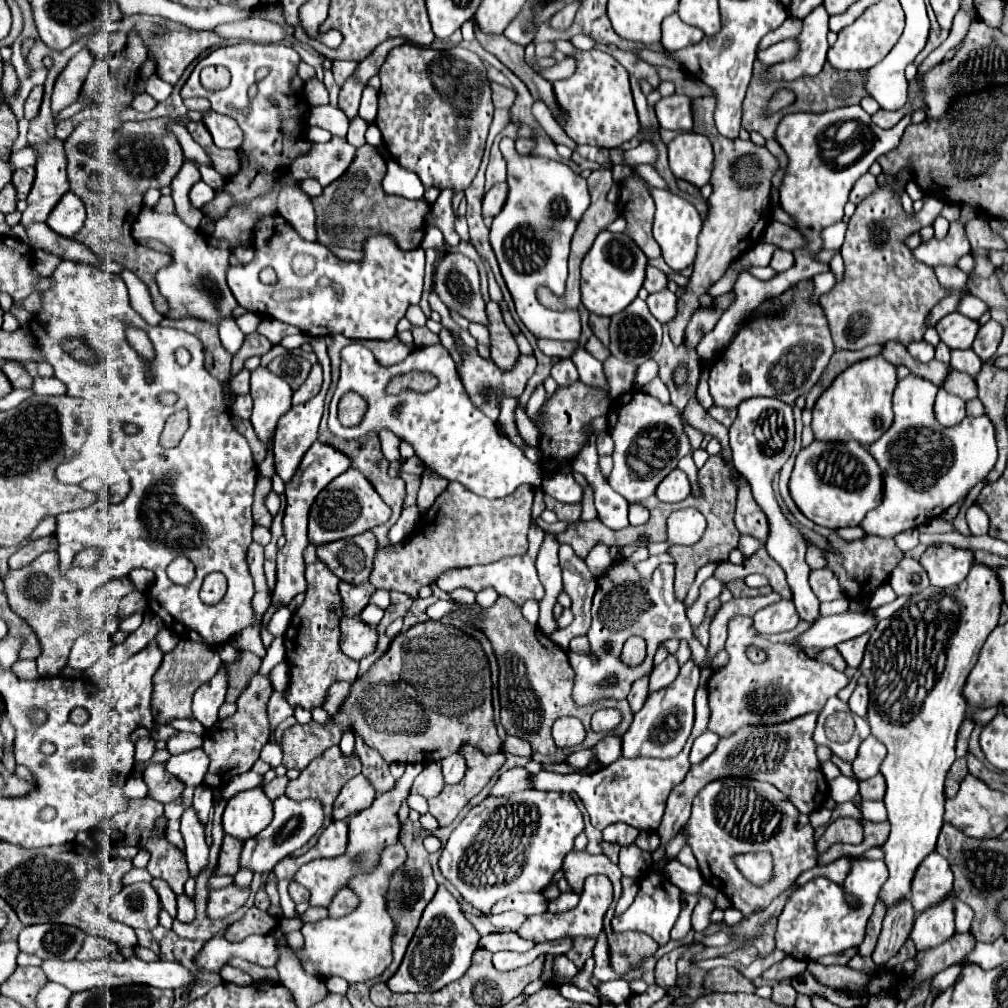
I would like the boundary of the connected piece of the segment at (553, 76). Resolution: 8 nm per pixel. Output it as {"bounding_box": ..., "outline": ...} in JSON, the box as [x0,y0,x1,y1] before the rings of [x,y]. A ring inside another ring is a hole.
{"bounding_box":[541,58,575,80],"outline":[[[565,58],[563,62],[557,62],[553,68],[543,68],[541,76],[547,80],[561,80],[567,78],[575,72],[575,60],[573,58]]]}

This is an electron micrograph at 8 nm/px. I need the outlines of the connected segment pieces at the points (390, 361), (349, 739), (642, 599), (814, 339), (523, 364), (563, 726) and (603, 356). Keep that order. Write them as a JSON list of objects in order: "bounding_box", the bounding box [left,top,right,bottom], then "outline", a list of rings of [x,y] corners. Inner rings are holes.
[{"bounding_box":[367,336,413,366],"outline":[[[393,336],[391,340],[385,340],[385,342],[367,340],[367,348],[373,350],[373,356],[379,360],[381,366],[395,366],[395,364],[403,362],[409,356],[409,352],[413,350],[413,346],[403,344],[397,336]]]},{"bounding_box":[339,730,355,756],"outline":[[[345,730],[343,736],[341,736],[341,742],[339,742],[339,748],[343,750],[345,756],[351,756],[355,752],[355,740],[353,740],[353,732],[351,730]]]},{"bounding_box":[575,562,712,704],"outline":[[[613,562],[603,574],[597,578],[597,590],[593,596],[591,606],[591,652],[597,656],[599,662],[591,664],[591,684],[575,684],[575,702],[577,704],[589,704],[597,698],[615,698],[623,700],[627,698],[631,686],[635,680],[647,676],[647,672],[653,670],[653,656],[657,652],[657,646],[663,644],[669,638],[687,640],[691,648],[691,659],[700,670],[711,667],[712,662],[707,656],[707,650],[700,642],[697,642],[691,634],[691,622],[685,614],[683,602],[675,600],[673,594],[673,578],[675,570],[671,570],[671,564],[659,564],[649,580],[643,580],[633,564],[627,562]],[[641,636],[647,642],[647,658],[643,664],[629,668],[619,660],[621,648],[627,638]],[[607,678],[615,678],[615,684],[605,686],[601,690],[601,682]]]},{"bounding_box":[709,280,835,410],"outline":[[[813,280],[797,282],[793,288],[793,304],[775,314],[745,322],[733,342],[711,364],[709,390],[715,406],[731,410],[753,396],[771,396],[793,406],[799,396],[807,394],[815,386],[827,368],[835,348],[823,308],[811,302],[815,288]]]},{"bounding_box":[457,346,537,422],"outline":[[[457,346],[457,350],[459,350],[461,356],[463,356],[463,366],[459,366],[457,372],[459,372],[459,376],[461,376],[461,382],[463,382],[463,386],[465,386],[467,394],[469,394],[469,398],[471,398],[471,402],[473,402],[487,418],[491,418],[493,422],[497,422],[501,396],[519,398],[519,396],[523,394],[525,384],[527,384],[527,380],[533,376],[533,370],[535,370],[535,364],[537,364],[537,362],[535,362],[535,356],[519,356],[517,364],[515,364],[515,368],[513,368],[511,372],[501,372],[493,360],[481,358],[481,356],[477,354],[477,350],[467,348],[467,346],[463,346],[463,348]]]},{"bounding_box":[553,718,585,748],"outline":[[[559,718],[553,724],[553,740],[563,748],[581,744],[585,738],[585,728],[577,718]]]},{"bounding_box":[585,336,609,362],"outline":[[[591,336],[589,338],[589,342],[587,342],[587,346],[585,346],[585,350],[589,350],[599,362],[605,362],[607,358],[609,358],[609,350],[595,338],[595,336]]]}]

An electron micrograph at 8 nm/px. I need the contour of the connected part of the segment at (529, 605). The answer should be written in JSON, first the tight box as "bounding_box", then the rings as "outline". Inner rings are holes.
{"bounding_box":[523,600,539,624],"outline":[[[529,600],[523,604],[523,616],[531,622],[531,624],[537,624],[537,618],[539,618],[539,604],[535,600]]]}

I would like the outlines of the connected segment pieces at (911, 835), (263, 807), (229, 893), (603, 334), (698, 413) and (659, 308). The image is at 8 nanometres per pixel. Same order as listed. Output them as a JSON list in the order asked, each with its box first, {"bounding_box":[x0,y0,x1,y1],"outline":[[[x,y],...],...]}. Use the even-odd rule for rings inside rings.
[{"bounding_box":[859,564,1003,910],"outline":[[[975,564],[975,566],[971,568],[971,572],[967,574],[967,580],[963,580],[963,582],[957,586],[957,590],[953,592],[953,600],[959,604],[959,622],[957,622],[957,626],[955,626],[955,630],[953,630],[953,634],[951,634],[951,648],[941,648],[941,652],[939,652],[939,664],[937,664],[937,662],[933,664],[933,660],[931,660],[933,654],[925,654],[925,656],[919,654],[919,656],[917,656],[917,650],[913,650],[913,652],[909,650],[909,644],[905,642],[907,638],[905,638],[905,634],[903,634],[905,624],[903,624],[903,620],[901,620],[901,612],[897,612],[895,616],[891,616],[891,618],[887,618],[887,620],[881,620],[881,622],[875,626],[875,630],[871,632],[871,640],[869,640],[869,644],[867,644],[867,652],[865,652],[863,662],[861,662],[861,666],[859,666],[861,672],[863,672],[863,676],[867,676],[867,680],[869,680],[871,700],[869,700],[869,714],[867,714],[867,720],[869,720],[869,724],[871,724],[871,734],[877,736],[877,738],[887,746],[887,778],[885,778],[885,782],[887,782],[887,792],[885,792],[885,808],[887,808],[887,812],[889,812],[891,834],[889,834],[889,840],[887,840],[885,844],[881,844],[881,848],[885,850],[885,864],[887,864],[887,868],[889,868],[889,878],[887,878],[887,882],[883,884],[883,888],[881,888],[881,892],[879,892],[879,900],[885,904],[885,910],[893,908],[895,904],[899,904],[901,900],[907,900],[907,898],[911,896],[911,880],[913,880],[913,874],[915,874],[917,866],[923,862],[923,856],[929,856],[929,854],[935,850],[935,842],[937,842],[939,830],[941,830],[941,826],[943,826],[943,804],[945,804],[945,790],[943,790],[943,784],[945,784],[945,774],[947,774],[947,770],[951,768],[951,764],[955,762],[955,738],[957,738],[957,730],[959,730],[961,722],[965,720],[965,710],[967,710],[967,704],[963,704],[963,694],[961,694],[961,690],[963,690],[963,684],[965,684],[965,680],[967,680],[971,668],[975,666],[975,660],[977,660],[977,656],[979,656],[979,648],[983,646],[983,642],[987,640],[987,636],[991,634],[991,630],[997,626],[999,612],[1001,612],[1003,594],[1001,594],[1001,588],[999,588],[999,580],[995,578],[995,572],[991,572],[989,566]],[[909,684],[919,684],[917,690],[915,690],[915,694],[909,694],[909,692],[907,692],[907,690],[909,690]],[[891,690],[905,690],[905,692],[907,692],[905,698],[909,698],[909,702],[911,702],[907,708],[903,706],[903,710],[901,710],[899,716],[887,714],[887,710],[883,710],[883,708],[887,708],[887,700],[889,700],[889,692],[891,692]]]},{"bounding_box":[223,788,273,840],"outline":[[[251,788],[251,790],[243,790],[239,794],[235,794],[223,812],[223,828],[225,834],[231,834],[235,838],[247,840],[251,836],[257,836],[263,828],[269,826],[269,822],[273,820],[273,802],[265,796],[263,788]]]},{"bounding_box":[209,884,249,918],"outline":[[[231,884],[227,888],[217,888],[211,892],[211,898],[209,898],[209,916],[211,918],[225,918],[229,916],[231,912],[239,910],[249,898],[249,886],[245,888],[239,888],[237,884]]]},{"bounding_box":[589,314,609,346],"outline":[[[591,314],[591,316],[589,316],[589,326],[591,326],[593,334],[595,334],[605,346],[609,346],[609,332],[607,332],[607,328],[609,328],[609,318]]]},{"bounding_box":[683,398,731,464],"outline":[[[691,398],[683,410],[683,416],[687,420],[689,426],[701,430],[703,434],[711,434],[715,438],[719,438],[721,446],[723,446],[723,460],[727,464],[731,464],[731,448],[729,448],[729,440],[727,440],[727,428],[723,424],[719,424],[715,418],[709,416],[709,412],[697,402],[697,398]]]},{"bounding_box":[647,292,677,322],"outline":[[[657,292],[657,294],[649,294],[647,298],[647,306],[651,310],[651,314],[661,322],[669,322],[671,316],[675,316],[675,304],[677,304],[677,296],[673,292]]]}]

